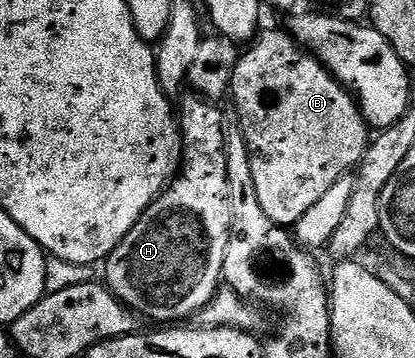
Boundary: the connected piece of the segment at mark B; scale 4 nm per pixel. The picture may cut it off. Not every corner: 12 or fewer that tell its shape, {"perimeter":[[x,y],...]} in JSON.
{"perimeter":[[262,29],[231,102],[259,208],[293,228],[369,149],[356,97]]}

